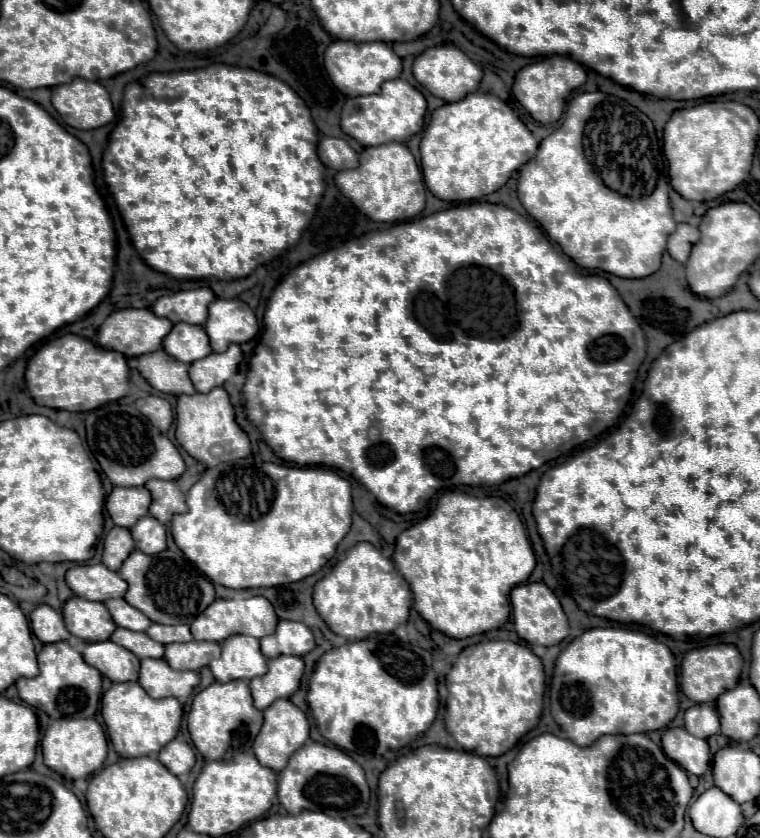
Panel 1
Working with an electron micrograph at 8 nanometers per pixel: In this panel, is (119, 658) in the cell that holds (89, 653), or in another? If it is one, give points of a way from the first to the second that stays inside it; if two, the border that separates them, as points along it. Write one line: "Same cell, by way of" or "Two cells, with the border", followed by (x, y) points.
Same cell, by way of (106, 652)

